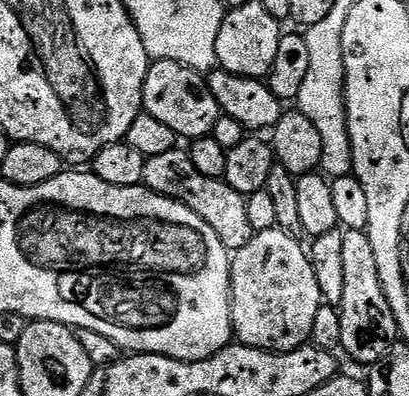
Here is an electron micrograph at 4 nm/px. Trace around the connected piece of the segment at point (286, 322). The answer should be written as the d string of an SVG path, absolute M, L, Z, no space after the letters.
M284 228L274 230L262 230L253 233L250 244L246 244L246 248L235 251L231 255L232 260L232 332L233 335L243 345L253 346L259 350L297 350L302 345L305 345L311 339L312 329L314 328L314 316L318 316L318 308L322 304L320 289L318 288L318 279L314 277L314 268L312 260L307 249L300 247L300 242L296 238L291 238L289 231Z

